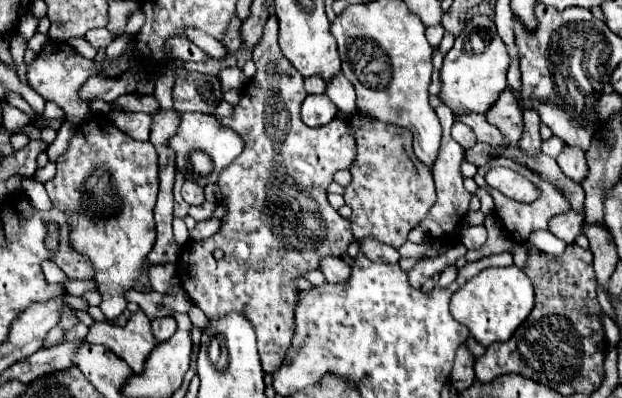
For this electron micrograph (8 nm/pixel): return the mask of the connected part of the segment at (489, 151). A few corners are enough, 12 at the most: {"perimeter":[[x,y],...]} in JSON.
{"perimeter":[[476,143],[466,149],[464,159],[474,165],[486,165],[498,155],[498,149]]}

